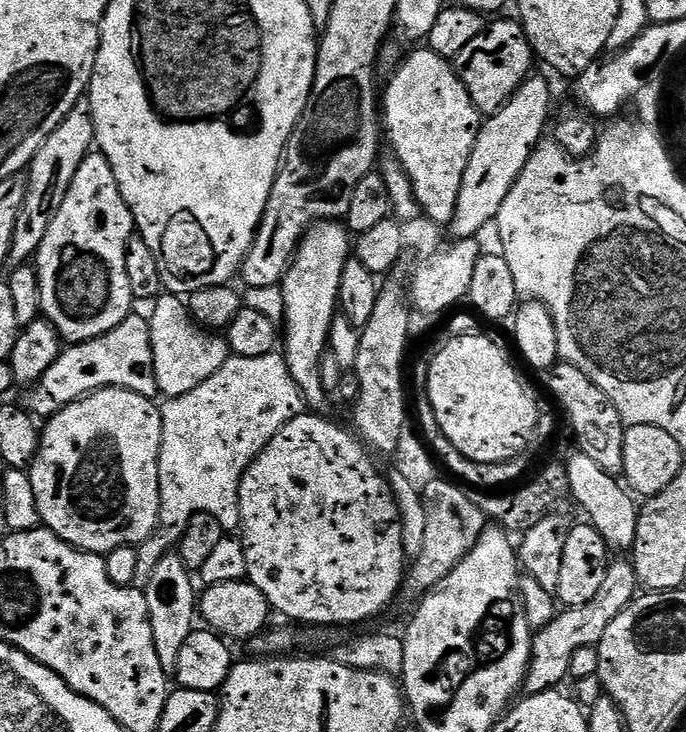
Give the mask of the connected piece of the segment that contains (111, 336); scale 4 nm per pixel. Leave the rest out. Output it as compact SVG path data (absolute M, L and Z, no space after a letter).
M127 316L121 324L114 326L114 330L93 340L65 347L54 366L50 366L39 382L27 389L26 408L37 418L47 418L99 388L125 388L143 396L157 395L151 326L144 316Z

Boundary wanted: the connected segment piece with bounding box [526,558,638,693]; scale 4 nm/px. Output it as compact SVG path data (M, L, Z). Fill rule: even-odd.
M613 559L608 565L608 577L606 582L602 582L598 594L594 594L594 598L590 598L590 602L586 602L586 606L578 606L577 608L564 608L557 616L542 629L539 629L532 637L532 660L528 663L528 678L526 688L529 693L546 692L555 689L563 680L569 679L568 671L570 670L570 662L574 658L574 653L582 646L599 645L602 634L606 634L606 630L610 627L610 622L614 622L614 618L618 618L618 614L622 614L622 610L626 610L626 606L631 604L638 595L638 581L636 578L636 567L632 564L631 559L624 560Z

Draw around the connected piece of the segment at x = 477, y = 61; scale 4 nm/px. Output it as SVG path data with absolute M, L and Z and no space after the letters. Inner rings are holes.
M512 18L512 20L496 20L493 24L491 21L485 27L484 32L478 34L478 38L474 38L474 42L469 42L466 46L462 46L460 53L454 57L456 75L460 77L474 102L474 106L482 114L497 112L524 85L524 81L528 79L533 71L532 64L534 65L532 47L528 39L524 37L524 27L520 25L519 19L516 18Z

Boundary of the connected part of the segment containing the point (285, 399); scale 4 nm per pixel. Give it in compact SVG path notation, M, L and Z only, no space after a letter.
M280 354L263 356L262 358L242 358L241 356L230 355L225 364L216 373L206 378L204 382L194 387L189 393L172 399L165 399L163 402L165 404L162 404L160 408L160 417L162 418L162 446L160 447L160 523L156 526L155 534L135 549L136 572L141 578L152 576L154 574L154 566L158 566L158 562L162 562L162 558L169 555L179 545L182 534L186 530L190 518L194 518L194 514L205 512L214 518L218 518L218 522L222 522L225 533L232 534L239 529L240 483L246 474L246 470L256 461L262 449L274 438L274 434L278 434L278 430L282 430L282 426L286 426L286 422L290 422L294 417L301 415L306 408L304 394L300 391L298 382L290 374L287 360Z

